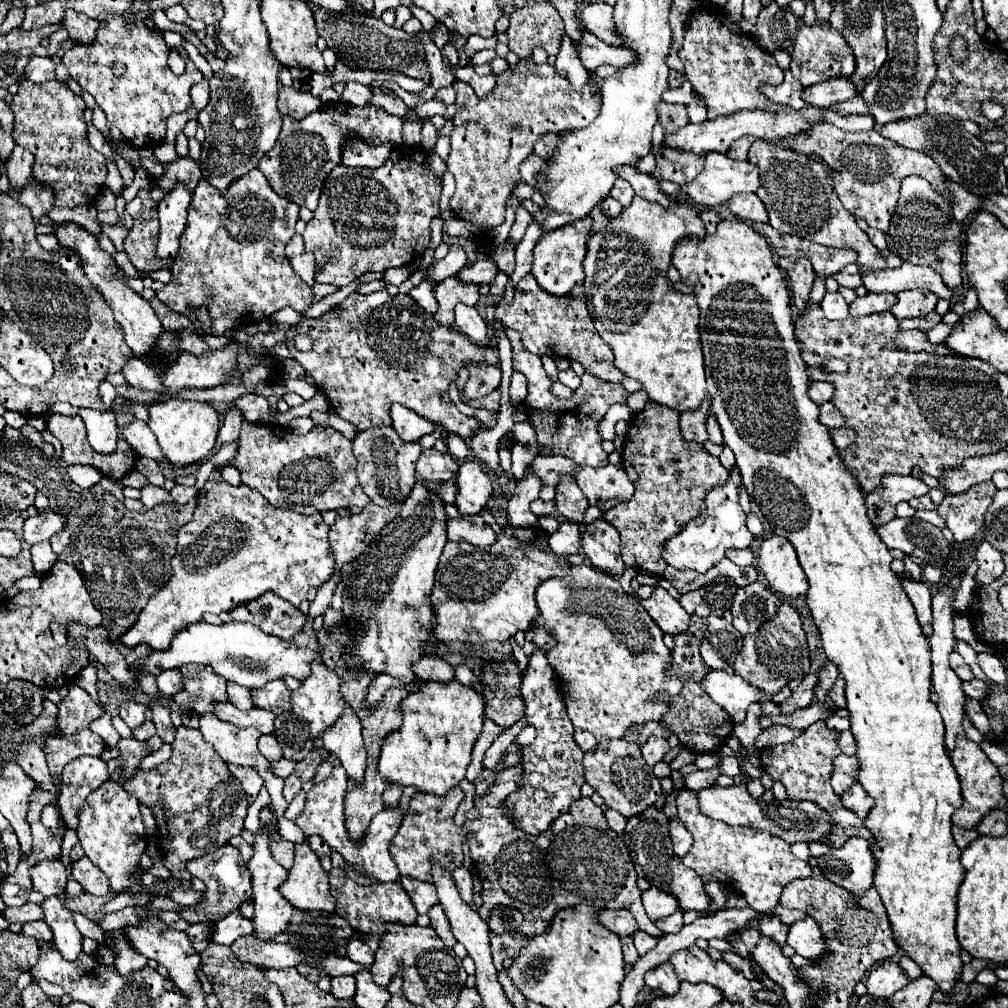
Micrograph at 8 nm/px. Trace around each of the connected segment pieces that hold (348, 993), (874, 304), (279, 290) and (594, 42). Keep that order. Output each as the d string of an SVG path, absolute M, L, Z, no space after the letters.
M353 976L331 978L331 994L339 1000L351 1000L355 996L355 978Z
M869 292L867 296L863 298L857 298L851 306L849 306L849 312L853 318L859 318L859 316L867 316L867 314L873 314L873 312L885 312L889 310L893 304L895 304L897 296L895 294L873 294Z
M257 168L233 180L229 188L223 192L219 192L205 178L201 178L193 192L177 262L175 268L171 268L173 278L161 292L157 292L157 298L165 302L171 310L189 316L199 334L203 334L203 330L189 312L189 306L207 306L213 318L213 334L217 336L225 334L227 330L239 330L247 324L257 324L261 320L267 320L275 310L287 306L303 314L311 306L313 290L309 284L301 280L301 276L293 272L285 256L285 246L295 234L297 220L299 220L299 206L277 196L273 188L267 184L267 178Z
M581 30L581 40L575 40L575 50L577 50L581 64L589 72L599 68L601 64L619 66L619 64L627 64L627 60L631 60L631 52L623 52L623 48L609 46L585 30Z

